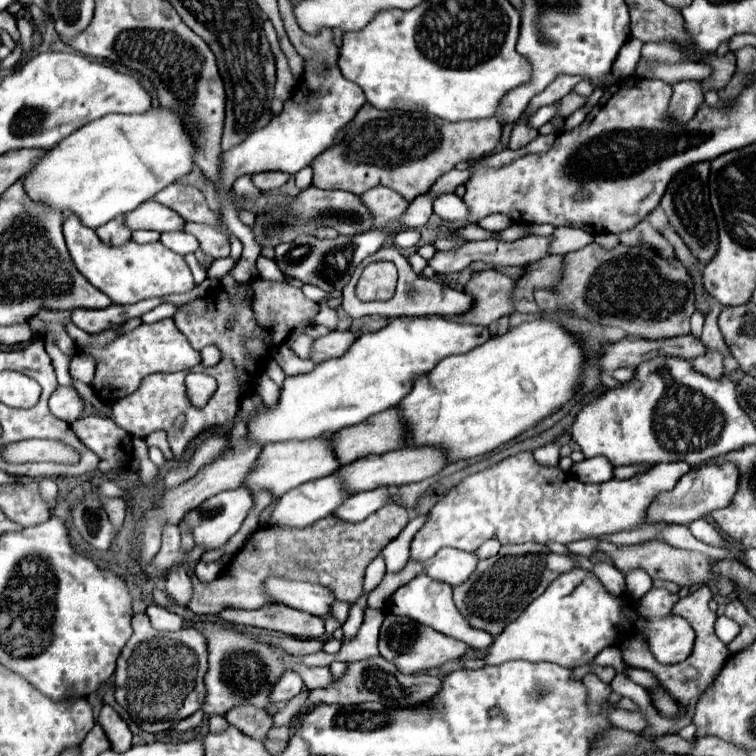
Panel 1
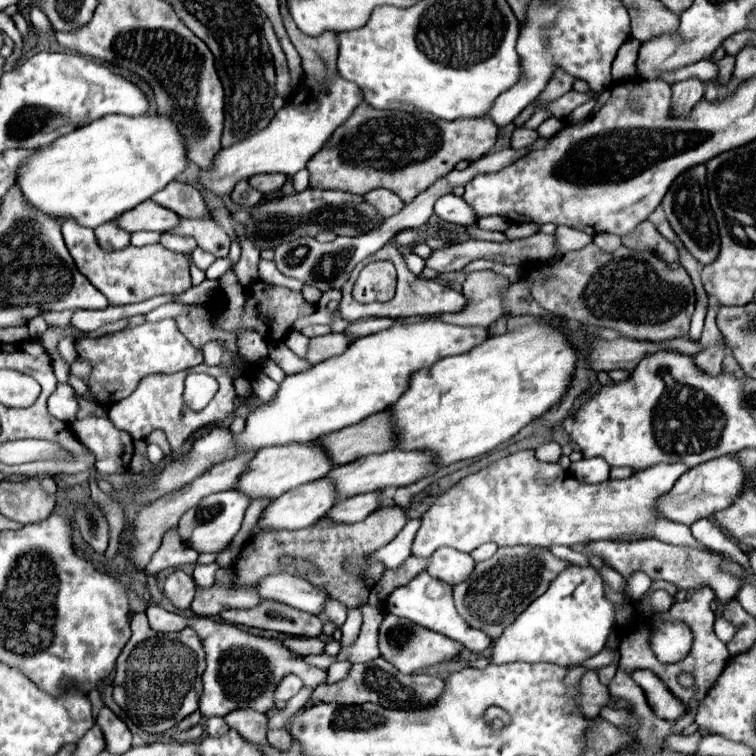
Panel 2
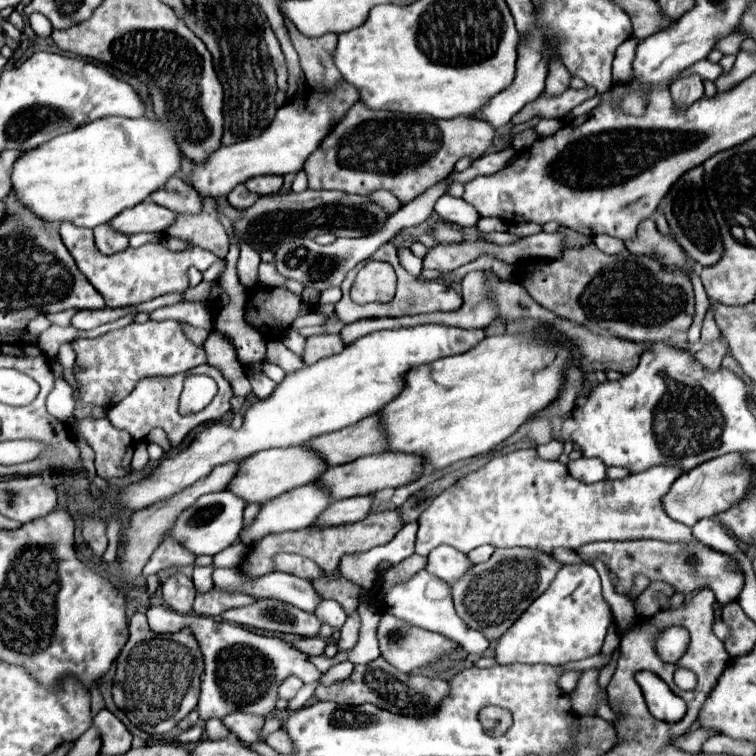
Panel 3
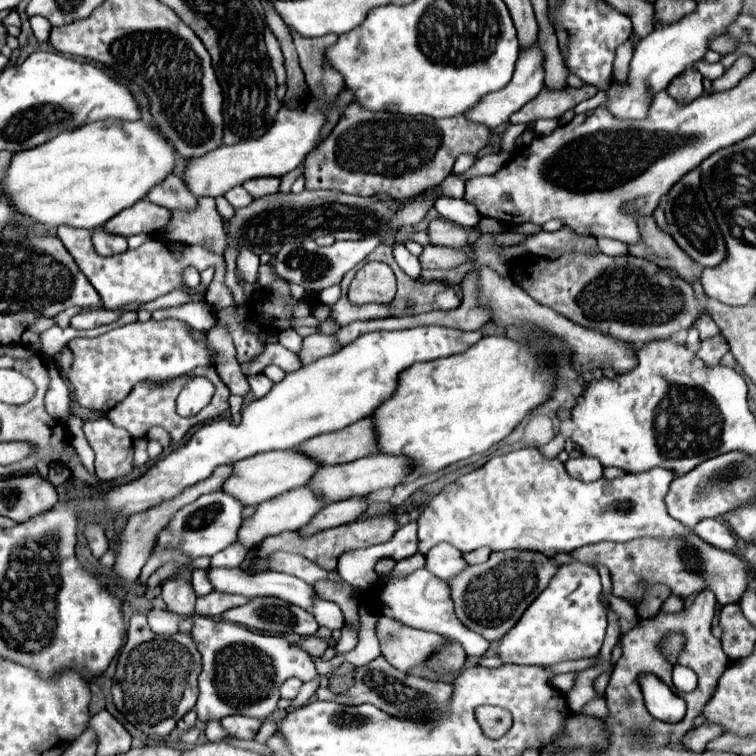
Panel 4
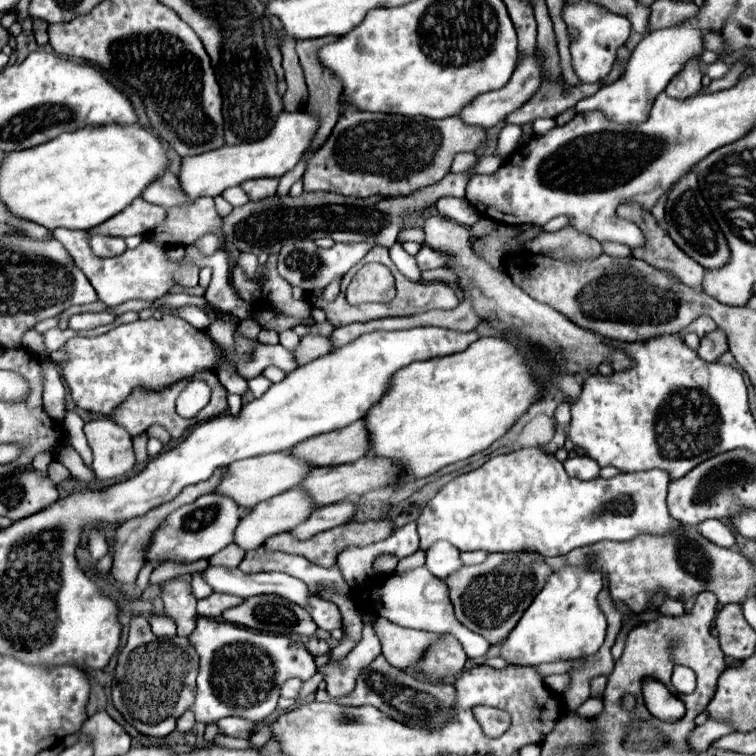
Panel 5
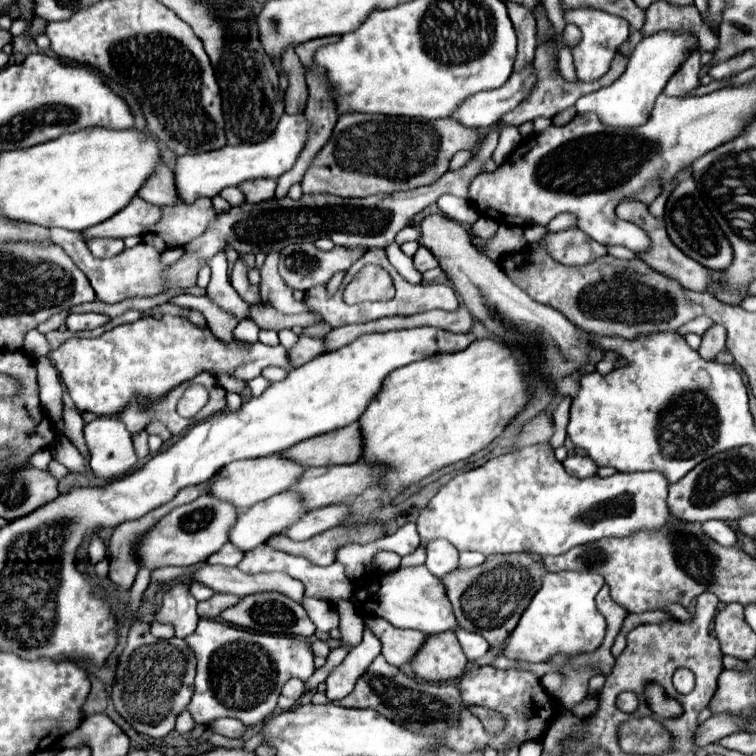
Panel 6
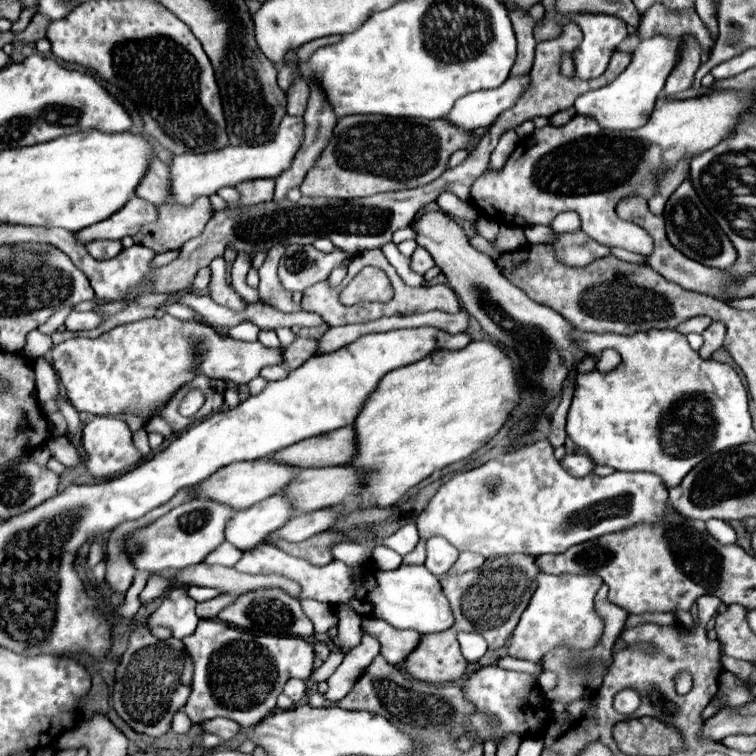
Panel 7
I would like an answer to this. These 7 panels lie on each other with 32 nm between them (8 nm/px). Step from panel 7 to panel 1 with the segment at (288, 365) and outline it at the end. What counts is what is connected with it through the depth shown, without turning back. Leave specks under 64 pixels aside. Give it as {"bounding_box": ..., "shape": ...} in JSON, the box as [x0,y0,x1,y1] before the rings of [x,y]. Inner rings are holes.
{"bounding_box":[310,332,356,364],"shape":[[[330,332],[322,338],[316,338],[314,344],[312,344],[312,352],[310,352],[310,358],[312,362],[320,364],[324,360],[330,360],[330,358],[336,358],[336,356],[342,356],[350,346],[352,342],[356,340],[356,336],[352,332]]]}

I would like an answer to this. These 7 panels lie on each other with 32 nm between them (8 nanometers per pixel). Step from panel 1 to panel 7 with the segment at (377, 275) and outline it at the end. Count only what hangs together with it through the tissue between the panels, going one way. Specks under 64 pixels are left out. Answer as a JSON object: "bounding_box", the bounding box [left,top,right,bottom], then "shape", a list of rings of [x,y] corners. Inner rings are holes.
{"bounding_box":[342,268,392,304],"shape":[[[364,268],[342,292],[342,304],[360,304],[360,302],[376,302],[376,300],[390,300],[392,288],[384,272],[378,268]]]}

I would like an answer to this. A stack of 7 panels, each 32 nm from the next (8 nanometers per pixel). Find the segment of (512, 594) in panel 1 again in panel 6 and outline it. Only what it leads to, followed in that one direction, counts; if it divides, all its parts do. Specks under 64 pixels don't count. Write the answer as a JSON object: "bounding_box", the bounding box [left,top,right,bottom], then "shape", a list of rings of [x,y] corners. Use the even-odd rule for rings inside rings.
{"bounding_box":[442,554,546,648],"shape":[[[496,554],[488,556],[478,568],[454,570],[442,578],[446,596],[452,602],[456,622],[468,632],[480,632],[490,648],[500,648],[516,628],[522,612],[540,588],[540,578],[546,574],[542,558],[534,554]]]}

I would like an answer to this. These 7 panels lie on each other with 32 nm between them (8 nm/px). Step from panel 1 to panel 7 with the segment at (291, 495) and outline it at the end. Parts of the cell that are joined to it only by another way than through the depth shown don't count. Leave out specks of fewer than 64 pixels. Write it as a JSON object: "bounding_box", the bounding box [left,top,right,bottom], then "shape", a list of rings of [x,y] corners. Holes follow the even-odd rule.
{"bounding_box":[224,496,294,552],"shape":[[[270,496],[248,510],[234,512],[228,528],[224,528],[224,538],[244,552],[248,548],[254,548],[270,532],[278,530],[282,524],[294,518],[294,514],[294,508],[284,496]]]}

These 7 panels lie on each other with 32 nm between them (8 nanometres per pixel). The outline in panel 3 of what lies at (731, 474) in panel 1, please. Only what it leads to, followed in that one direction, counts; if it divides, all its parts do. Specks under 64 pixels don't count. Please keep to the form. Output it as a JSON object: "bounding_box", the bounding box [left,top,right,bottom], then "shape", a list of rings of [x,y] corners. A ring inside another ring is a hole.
{"bounding_box":[662,452,754,526],"shape":[[[732,452],[728,456],[720,456],[716,460],[708,460],[708,464],[700,464],[690,472],[684,472],[674,480],[670,492],[662,498],[664,510],[672,520],[678,520],[686,526],[696,524],[702,518],[714,518],[720,512],[726,512],[734,504],[740,504],[752,492],[754,484],[754,466],[744,460],[742,454]]]}

